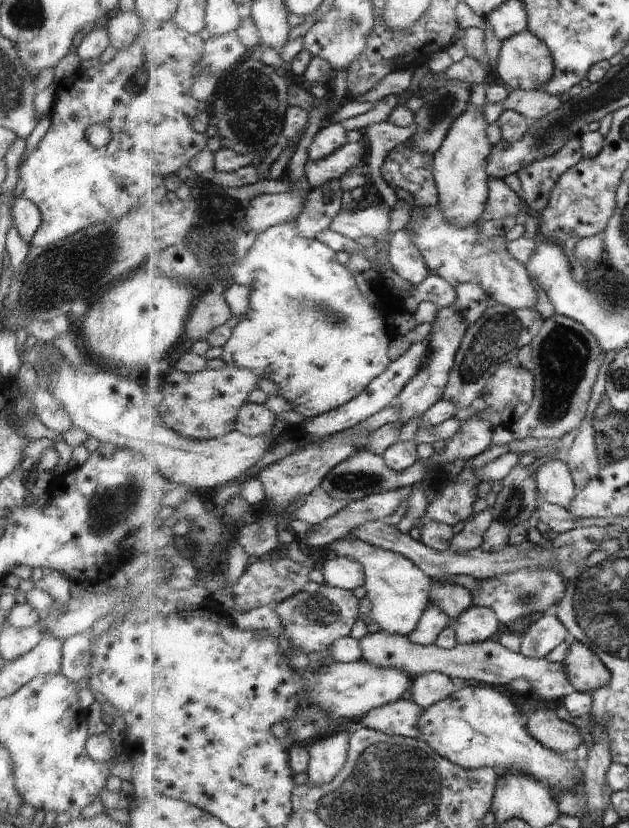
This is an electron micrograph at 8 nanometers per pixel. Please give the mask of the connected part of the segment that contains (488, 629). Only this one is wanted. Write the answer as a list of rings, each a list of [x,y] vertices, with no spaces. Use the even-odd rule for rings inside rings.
[[[471,605],[457,618],[450,618],[449,626],[456,630],[458,642],[464,645],[495,640],[501,634],[497,613],[477,605]]]

